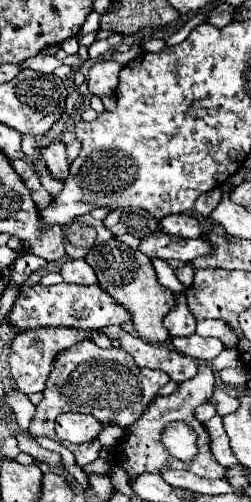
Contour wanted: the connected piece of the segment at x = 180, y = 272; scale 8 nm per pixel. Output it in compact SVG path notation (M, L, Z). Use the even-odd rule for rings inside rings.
M186 263L184 267L174 269L174 271L176 271L176 277L184 283L184 287L192 285L192 279L194 279L194 267L192 267L192 263Z

